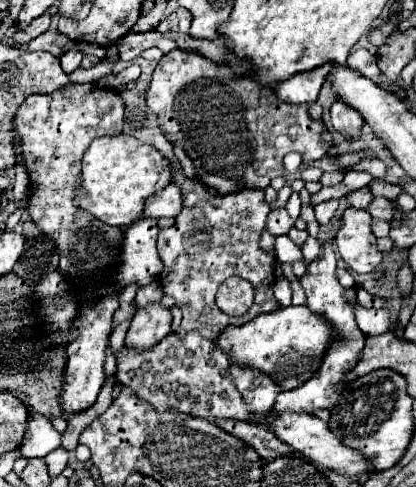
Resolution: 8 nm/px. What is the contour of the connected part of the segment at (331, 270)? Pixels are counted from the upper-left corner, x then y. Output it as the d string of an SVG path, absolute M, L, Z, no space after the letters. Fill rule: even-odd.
M325 239L323 257L319 257L313 263L309 263L305 277L301 277L299 281L301 281L301 285L305 289L305 295L307 295L307 307L311 307L315 313L319 313L325 319L329 319L331 325L335 327L337 335L335 335L333 343L329 345L329 349L325 353L325 359L323 359L323 365L321 365L319 373L313 379L309 379L305 385L299 385L293 391L281 391L277 401L275 401L273 413L287 413L287 411L313 413L315 409L331 409L333 403L337 401L341 389L345 387L343 375L357 365L359 353L361 353L361 349L365 345L365 335L357 327L355 315L353 315L353 301L355 301L357 295L355 295L353 289L343 289L341 283L337 281L337 277L335 277L335 269L337 269L335 261L337 259L335 259L335 251L331 249L331 241Z

